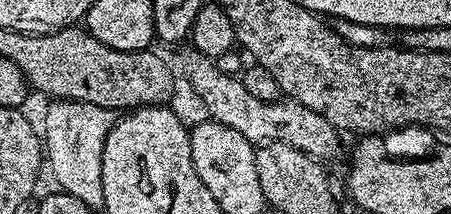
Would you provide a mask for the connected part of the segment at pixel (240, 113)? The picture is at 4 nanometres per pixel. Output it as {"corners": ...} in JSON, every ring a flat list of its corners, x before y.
{"corners":[[189,51,185,57,184,76,193,84,194,90,198,93,205,105,205,113,212,120,219,124,226,125,233,131,239,131,244,139,253,143,254,146,265,144,267,141,278,141,279,143,287,143,291,147,295,147,299,151,309,154,314,159,326,159,325,157,337,157,341,153,341,137,342,134,331,123,327,123,327,119,323,119,323,115,311,111,311,107,303,107,303,103,292,99,278,99,275,101,264,101,263,99,255,99,253,95,244,86,241,79,232,77,229,73,221,73,221,69,216,60,212,57,205,57,196,51]]}

